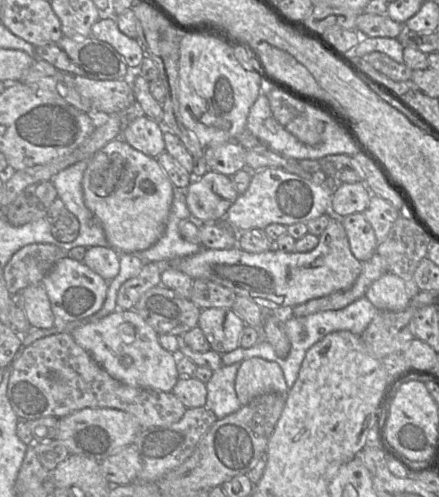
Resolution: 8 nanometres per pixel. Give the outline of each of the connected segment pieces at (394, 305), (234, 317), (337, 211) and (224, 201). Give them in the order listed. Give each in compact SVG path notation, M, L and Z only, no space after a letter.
M387 272L374 281L364 295L378 310L401 311L411 301L403 279Z
M232 308L202 309L198 319L198 327L203 331L211 350L220 355L240 347L240 338L245 326L243 319Z
M338 183L331 198L331 210L337 217L363 213L372 193L364 183Z
M208 170L201 178L191 181L185 196L193 220L218 223L224 220L239 194L229 176Z

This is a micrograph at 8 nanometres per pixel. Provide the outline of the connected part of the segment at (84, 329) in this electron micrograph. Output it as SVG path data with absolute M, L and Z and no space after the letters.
M117 309L96 322L86 322L65 332L70 332L74 341L111 377L125 385L171 392L180 378L178 355L160 345L158 333L133 309Z

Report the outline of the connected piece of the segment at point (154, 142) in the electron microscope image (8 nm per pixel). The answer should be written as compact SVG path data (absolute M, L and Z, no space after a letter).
M137 116L124 127L120 137L134 149L157 158L165 151L164 132L161 123L146 116Z

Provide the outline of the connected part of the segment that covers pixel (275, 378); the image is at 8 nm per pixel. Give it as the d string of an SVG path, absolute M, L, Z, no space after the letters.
M251 357L243 360L239 366L235 379L235 391L243 406L267 393L279 393L286 398L289 389L283 371L277 363Z

